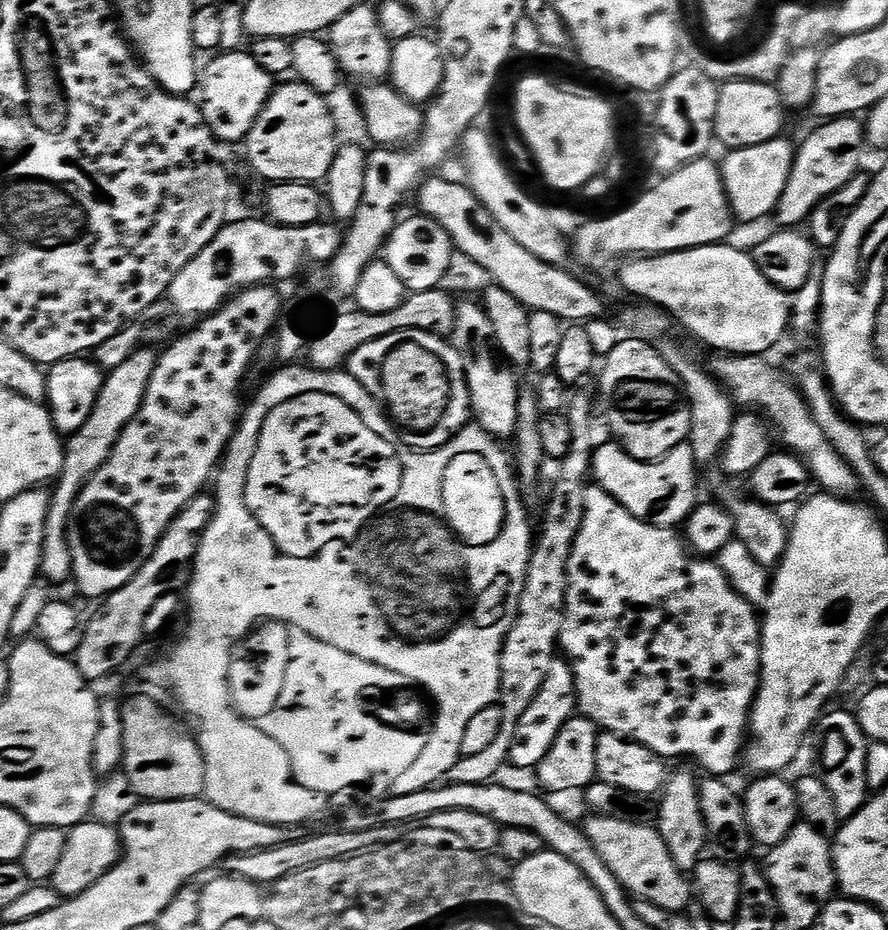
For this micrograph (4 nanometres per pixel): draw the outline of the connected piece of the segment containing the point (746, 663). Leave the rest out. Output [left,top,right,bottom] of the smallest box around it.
[559,486,762,778]

